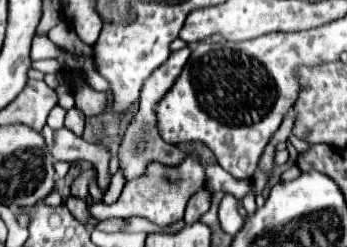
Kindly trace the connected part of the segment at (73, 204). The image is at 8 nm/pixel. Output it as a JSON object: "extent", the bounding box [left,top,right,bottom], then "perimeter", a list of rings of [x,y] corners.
{"extent":[66,198,98,230],"perimeter":[[[66,198],[66,206],[68,206],[68,210],[72,212],[72,216],[76,218],[76,220],[80,220],[82,224],[86,224],[86,226],[92,226],[92,230],[98,226],[98,220],[96,218],[92,218],[90,216],[90,212],[88,212],[88,206],[86,206],[86,200],[80,200],[80,198]]]}

